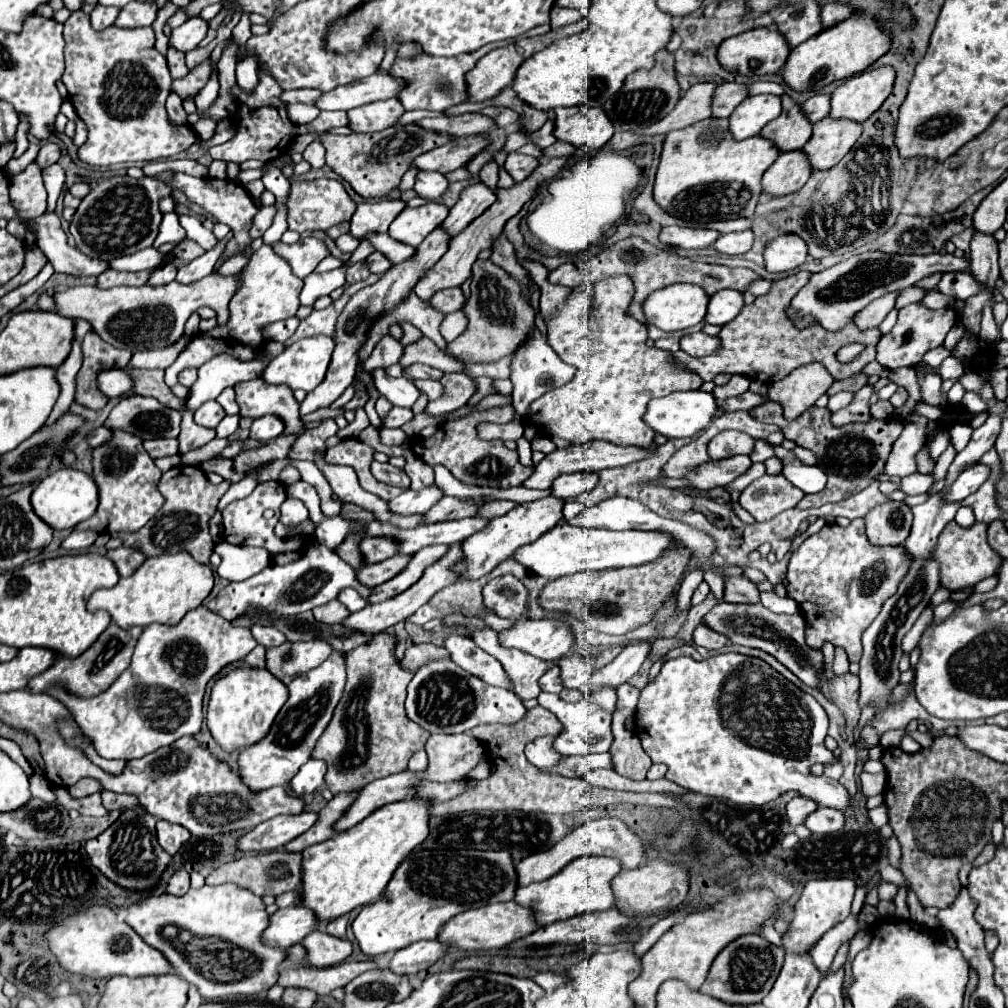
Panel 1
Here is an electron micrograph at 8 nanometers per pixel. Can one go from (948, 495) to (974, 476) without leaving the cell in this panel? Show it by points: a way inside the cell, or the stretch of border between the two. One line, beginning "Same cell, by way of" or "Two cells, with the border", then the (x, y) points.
Same cell, by way of (960, 488)

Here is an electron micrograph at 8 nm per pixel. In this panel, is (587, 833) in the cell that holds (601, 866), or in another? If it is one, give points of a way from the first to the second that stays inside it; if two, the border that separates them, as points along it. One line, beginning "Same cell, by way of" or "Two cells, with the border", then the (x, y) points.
Two cells, with the border (523, 886), (545, 881), (545, 879), (560, 873), (567, 863), (572, 863), (575, 859), (584, 856), (617, 858), (622, 863), (622, 869)

